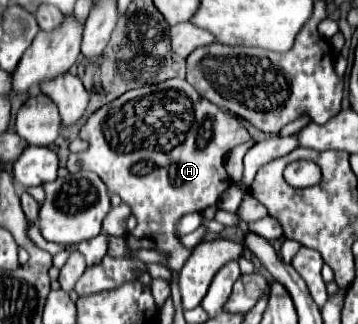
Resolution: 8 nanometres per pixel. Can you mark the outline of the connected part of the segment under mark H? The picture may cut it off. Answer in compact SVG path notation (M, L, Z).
M170 79L156 85L138 87L126 91L114 103L100 107L86 125L80 129L80 139L88 141L88 151L72 153L68 157L70 171L94 171L108 187L110 195L120 195L122 201L132 209L132 215L138 219L134 231L126 235L128 251L136 253L140 249L152 249L166 257L164 267L170 271L180 271L188 261L194 249L182 245L182 235L178 233L178 223L186 213L202 213L208 205L216 205L222 193L230 187L230 177L224 167L226 153L250 141L250 135L238 117L214 107L208 99L198 95L186 79Z

